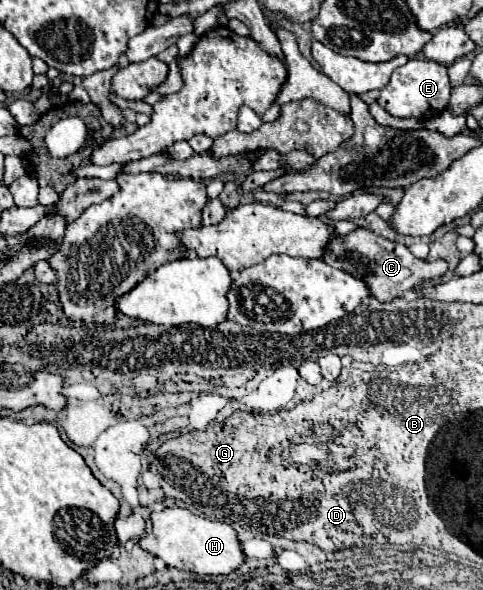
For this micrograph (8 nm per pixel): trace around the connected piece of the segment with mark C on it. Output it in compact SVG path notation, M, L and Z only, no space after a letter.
M357 229L345 237L347 245L343 245L343 241L335 241L335 245L331 245L331 249L327 249L323 255L323 261L331 267L347 269L347 273L355 273L355 277L363 277L363 281L371 285L371 295L379 301L393 301L397 297L403 297L411 285L421 285L425 279L437 279L447 271L445 261L427 263L423 259L417 259L405 245L383 239L373 231Z

